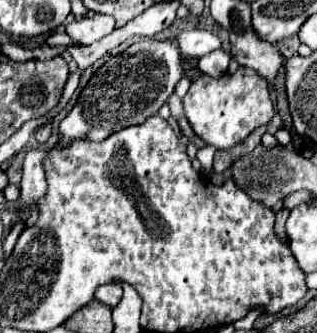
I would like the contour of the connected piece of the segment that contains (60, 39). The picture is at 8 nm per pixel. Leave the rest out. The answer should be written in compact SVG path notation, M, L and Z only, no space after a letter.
M51 34L51 36L47 36L45 44L49 44L49 46L71 46L71 44L79 44L79 42L75 42L67 34Z

